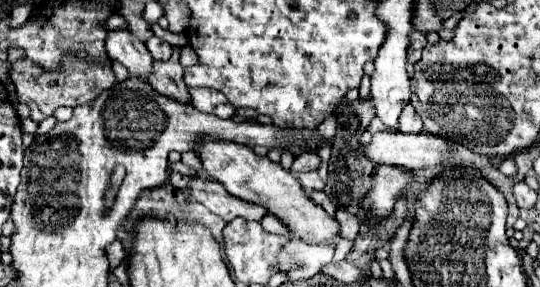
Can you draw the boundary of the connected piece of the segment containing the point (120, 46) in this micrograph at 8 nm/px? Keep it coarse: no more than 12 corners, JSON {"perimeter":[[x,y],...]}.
{"perimeter":[[108,30],[106,52],[146,80],[154,58],[130,30]]}

